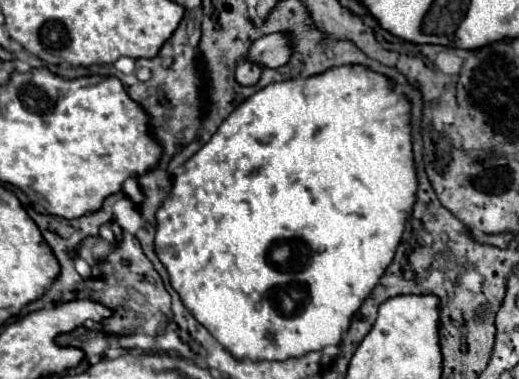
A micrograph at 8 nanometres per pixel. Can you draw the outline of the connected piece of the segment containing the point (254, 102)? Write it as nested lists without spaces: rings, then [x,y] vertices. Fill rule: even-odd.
[[[345,65],[345,67],[335,67],[335,69],[329,69],[321,75],[315,75],[315,77],[307,77],[307,79],[291,79],[291,81],[281,81],[281,83],[271,83],[267,85],[265,89],[257,91],[253,97],[249,97],[245,103],[241,103],[221,125],[219,129],[215,131],[215,135],[209,139],[209,143],[205,143],[185,165],[183,165],[183,171],[179,175],[173,177],[173,187],[171,187],[171,193],[165,197],[165,201],[161,203],[161,207],[157,209],[157,233],[155,233],[155,253],[159,257],[159,261],[165,265],[167,273],[169,273],[169,281],[171,281],[171,287],[179,293],[183,305],[189,309],[189,313],[237,359],[237,361],[243,361],[243,359],[249,359],[249,361],[285,361],[285,359],[295,359],[295,357],[301,357],[309,351],[319,351],[321,347],[327,347],[327,345],[339,345],[341,337],[345,335],[345,331],[349,329],[351,325],[351,317],[353,313],[361,307],[361,303],[365,301],[365,297],[371,293],[371,289],[375,287],[375,283],[379,281],[379,275],[385,273],[387,265],[393,261],[393,255],[395,255],[395,249],[401,241],[401,235],[403,235],[403,229],[405,229],[405,219],[409,215],[409,211],[413,209],[413,199],[415,199],[415,189],[417,189],[417,179],[415,179],[415,169],[413,169],[413,153],[411,153],[411,127],[409,127],[409,103],[405,97],[401,95],[395,95],[391,93],[391,87],[393,83],[383,77],[383,75],[377,75],[365,67],[353,67],[353,65]],[[281,293],[287,293],[287,295],[299,295],[299,301],[295,301],[291,307],[287,305],[287,311],[283,311],[279,307],[279,297]],[[275,335],[275,341],[277,343],[271,343],[269,337]]]

